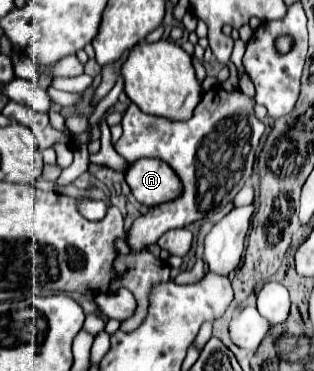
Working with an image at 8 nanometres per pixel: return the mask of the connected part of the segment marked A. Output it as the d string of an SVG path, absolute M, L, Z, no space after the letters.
M139 158L129 162L125 180L137 202L145 206L157 206L181 194L181 182L177 174L163 160Z

